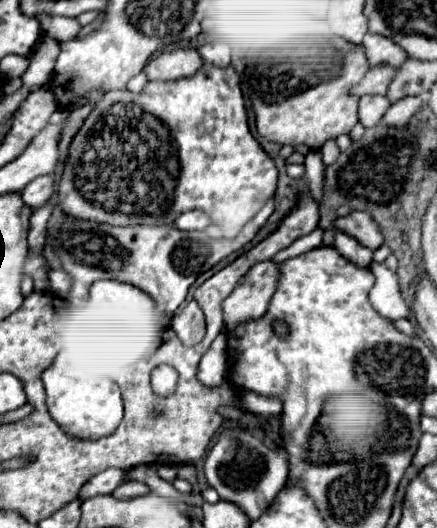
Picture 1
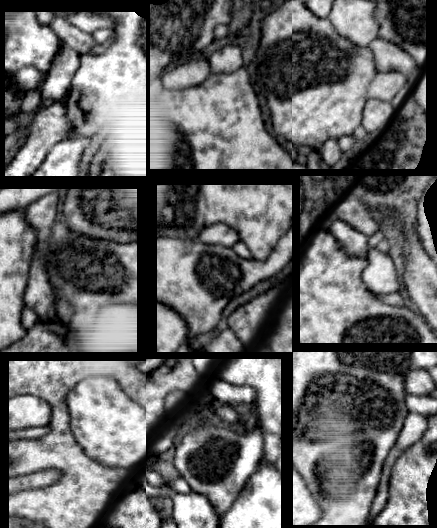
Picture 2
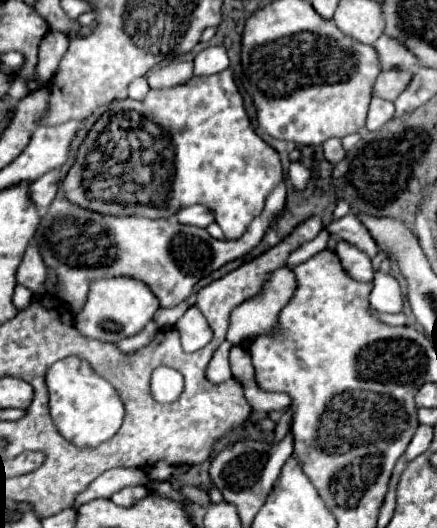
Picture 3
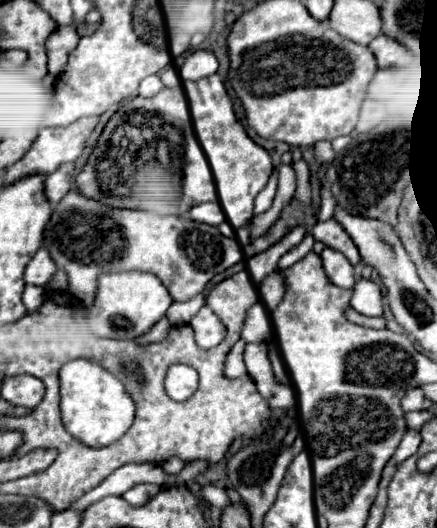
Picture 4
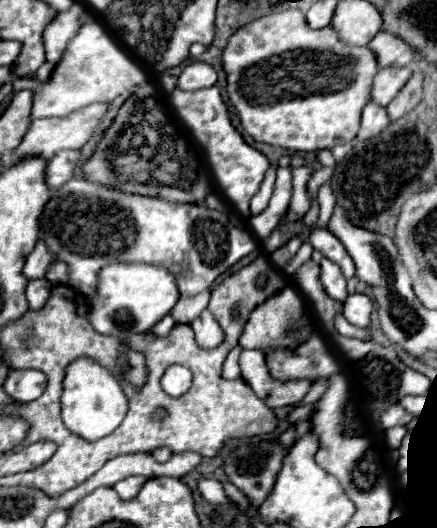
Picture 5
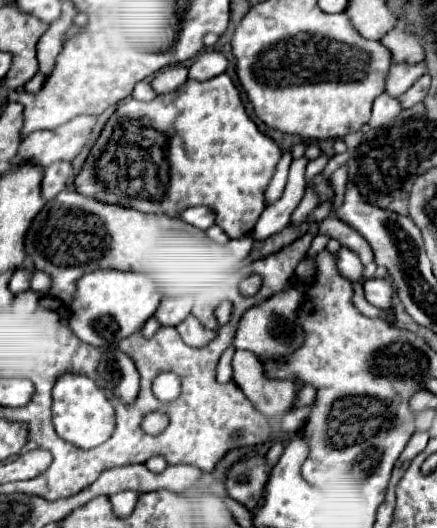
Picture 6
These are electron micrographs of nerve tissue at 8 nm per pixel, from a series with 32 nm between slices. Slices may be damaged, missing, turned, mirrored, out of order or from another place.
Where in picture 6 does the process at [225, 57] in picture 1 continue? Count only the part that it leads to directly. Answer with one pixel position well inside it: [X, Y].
[211, 64]

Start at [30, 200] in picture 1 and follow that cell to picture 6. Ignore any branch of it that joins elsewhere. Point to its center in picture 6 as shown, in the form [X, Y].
[57, 176]

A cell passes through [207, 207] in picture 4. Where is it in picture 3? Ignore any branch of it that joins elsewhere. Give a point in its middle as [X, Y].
[198, 216]

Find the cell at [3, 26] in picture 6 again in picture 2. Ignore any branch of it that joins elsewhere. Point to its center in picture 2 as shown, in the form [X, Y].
[20, 41]

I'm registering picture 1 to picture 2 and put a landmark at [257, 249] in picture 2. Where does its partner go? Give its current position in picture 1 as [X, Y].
[227, 230]

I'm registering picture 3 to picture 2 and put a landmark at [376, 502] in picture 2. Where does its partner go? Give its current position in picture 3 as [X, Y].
[384, 511]

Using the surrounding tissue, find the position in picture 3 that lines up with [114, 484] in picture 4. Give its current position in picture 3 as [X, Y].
[102, 487]

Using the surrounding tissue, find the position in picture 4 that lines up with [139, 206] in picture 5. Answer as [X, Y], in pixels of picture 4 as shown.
[126, 215]

